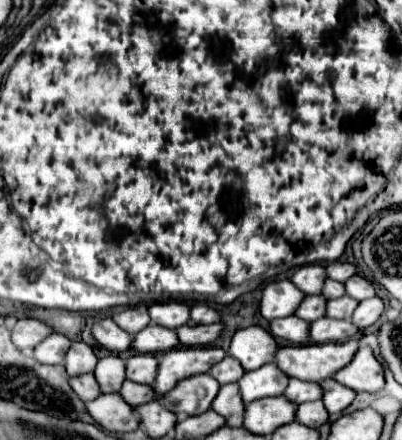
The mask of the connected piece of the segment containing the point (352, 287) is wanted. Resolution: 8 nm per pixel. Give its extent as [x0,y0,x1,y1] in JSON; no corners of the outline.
[344,275,376,301]

